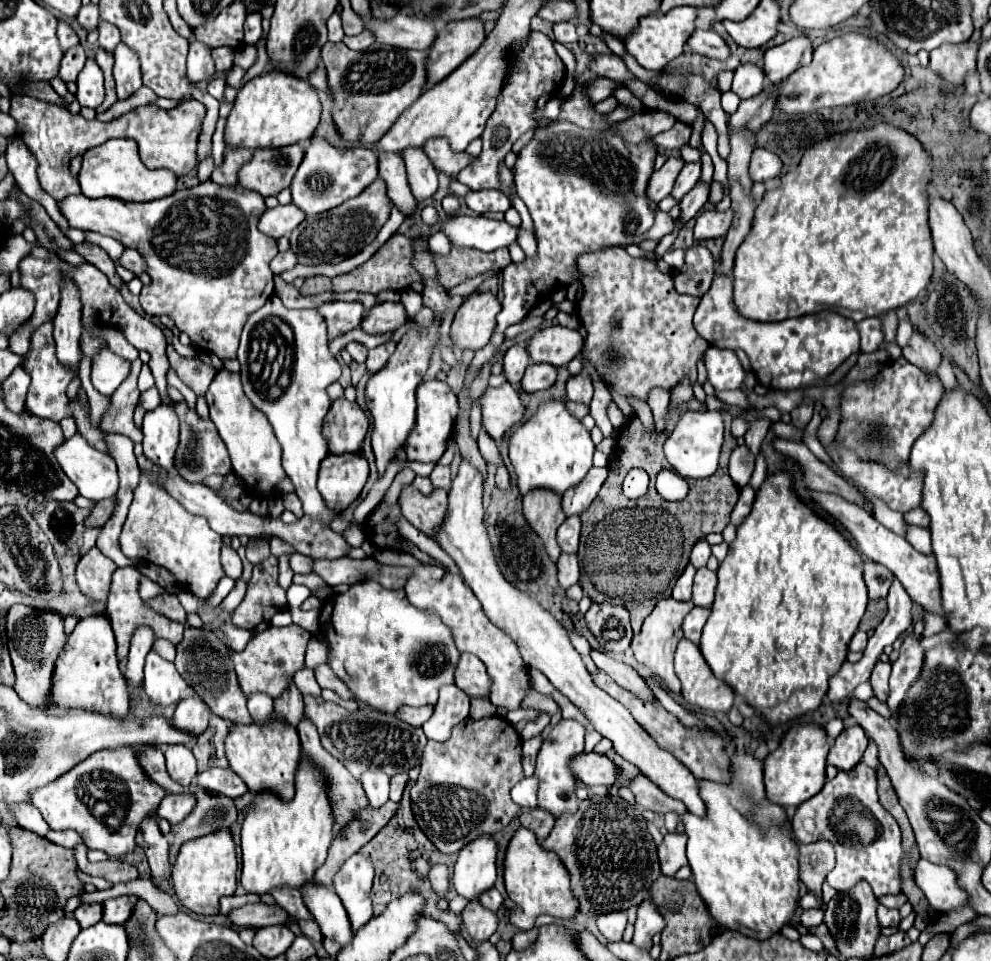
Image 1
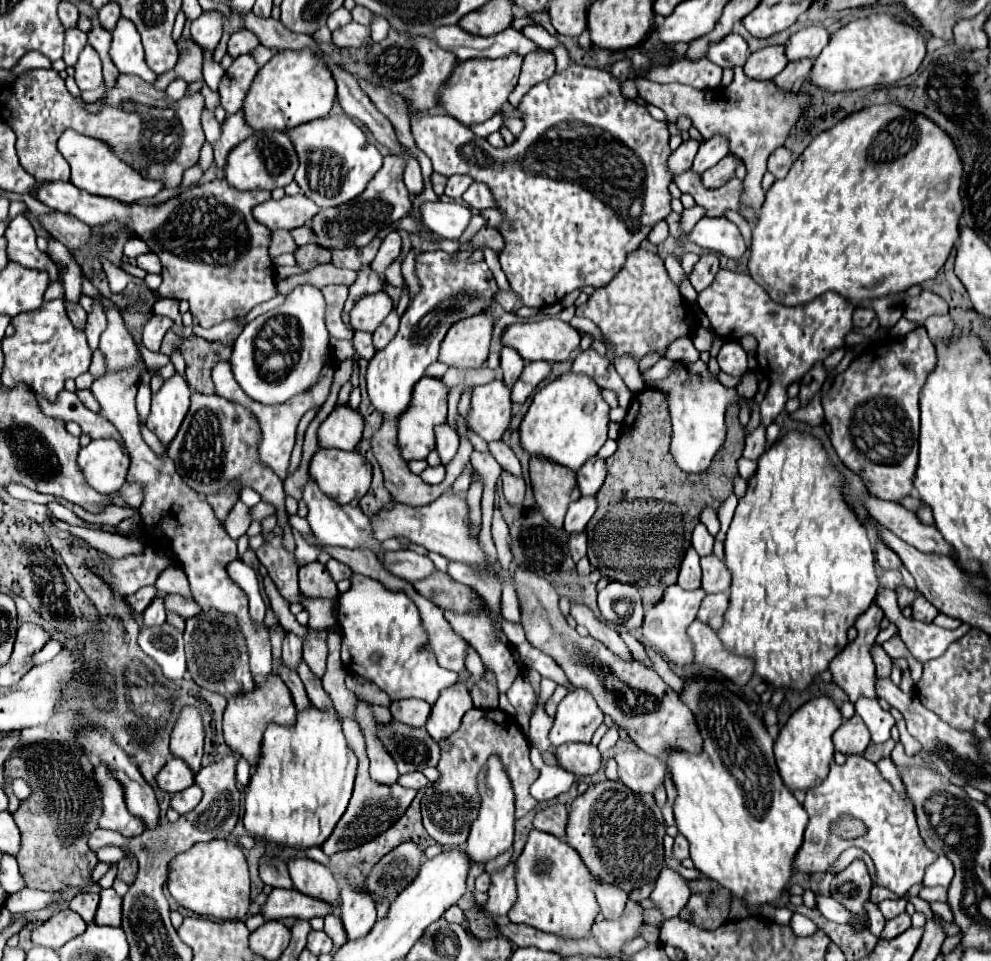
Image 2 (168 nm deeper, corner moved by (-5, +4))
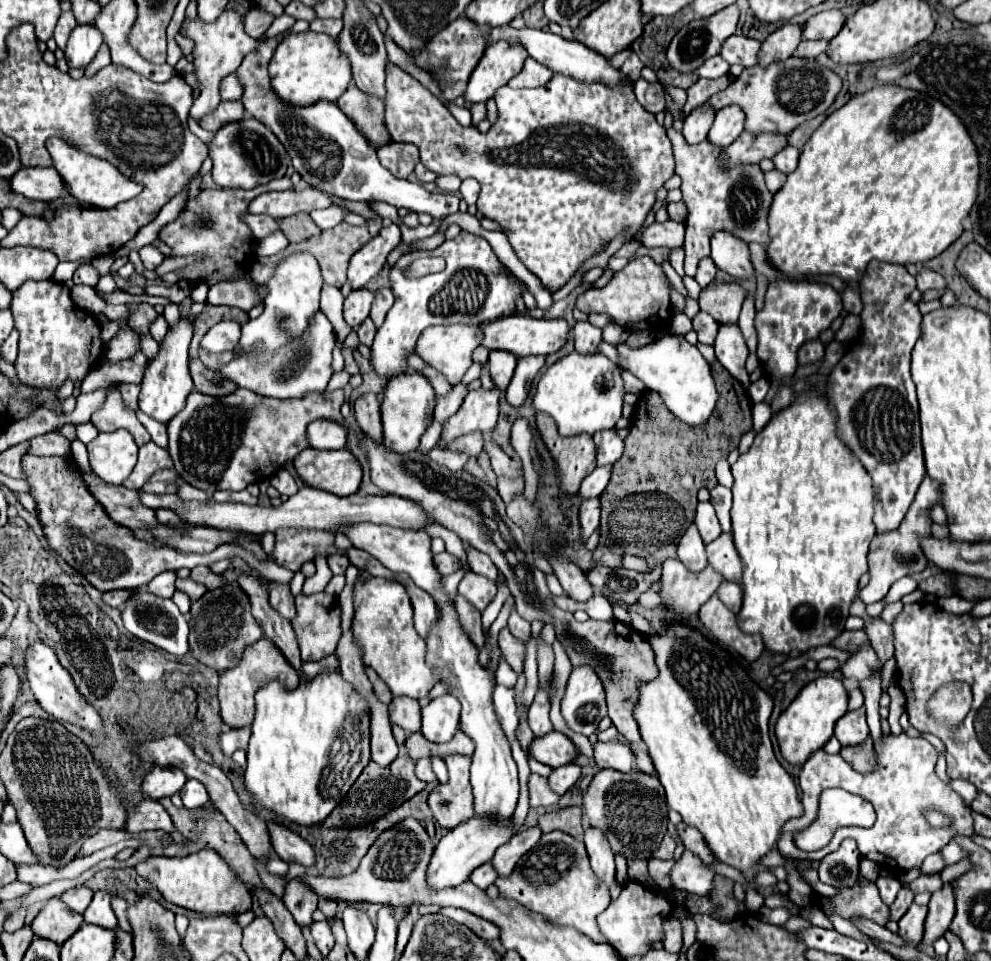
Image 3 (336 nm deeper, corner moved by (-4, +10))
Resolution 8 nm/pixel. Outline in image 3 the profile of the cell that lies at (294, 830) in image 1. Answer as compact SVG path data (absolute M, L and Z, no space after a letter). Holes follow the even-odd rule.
M339 671L309 679L307 685L299 685L293 691L285 691L275 681L269 681L257 691L257 713L251 727L253 735L247 749L245 771L245 787L257 805L291 823L309 827L323 823L341 803L371 759L367 727L355 729L359 733L355 735L359 737L357 747L343 747L341 753L333 753L333 743L341 737L349 715L351 695L353 691L345 685Z

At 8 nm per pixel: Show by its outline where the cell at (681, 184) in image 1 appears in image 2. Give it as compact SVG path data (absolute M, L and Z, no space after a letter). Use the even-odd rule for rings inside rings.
M714 135L714 139L708 139L700 145L700 151L694 159L692 169L696 173L704 173L706 169L714 167L722 157L726 157L730 153L730 149L726 147L726 139L722 139L722 135Z

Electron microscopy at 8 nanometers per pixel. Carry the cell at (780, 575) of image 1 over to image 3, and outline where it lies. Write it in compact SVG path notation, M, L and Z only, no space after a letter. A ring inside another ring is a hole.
M811 391L809 395L797 397L787 409L773 415L767 427L755 435L755 441L751 449L743 455L739 455L737 463L731 467L733 473L733 507L731 507L731 523L733 523L733 543L743 563L743 577L741 577L741 589L743 589L743 605L737 615L737 625L743 633L757 633L763 637L765 649L769 653L779 653L787 657L805 655L809 649L819 645L829 645L833 639L837 639L845 631L845 621L849 617L849 607L859 591L859 579L867 571L867 551L869 543L875 537L875 525L873 525L873 487L867 471L863 465L853 457L853 453L837 439L835 435L835 413L827 407L825 395L815 395Z

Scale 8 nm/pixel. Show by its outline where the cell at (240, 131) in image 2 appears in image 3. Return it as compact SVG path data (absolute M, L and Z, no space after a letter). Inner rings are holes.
M221 101L219 107L213 113L209 113L209 117L203 117L199 125L211 133L217 133L223 125L231 121L241 121L243 117L245 107L241 105L241 101Z

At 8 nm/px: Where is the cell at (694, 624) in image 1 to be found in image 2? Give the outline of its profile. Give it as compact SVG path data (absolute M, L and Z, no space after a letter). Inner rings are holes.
M716 593L716 595L706 595L702 605L700 605L700 611L698 611L698 619L708 623L712 629L720 629L722 623L724 623L724 613L726 613L726 607L730 603L730 595L728 593Z

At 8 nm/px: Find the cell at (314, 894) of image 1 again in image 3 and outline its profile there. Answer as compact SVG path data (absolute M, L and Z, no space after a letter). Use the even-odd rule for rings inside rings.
M269 823L269 835L273 841L275 853L285 861L285 863L299 863L305 867L315 865L315 853L307 841L303 841L299 835L289 831L283 825Z

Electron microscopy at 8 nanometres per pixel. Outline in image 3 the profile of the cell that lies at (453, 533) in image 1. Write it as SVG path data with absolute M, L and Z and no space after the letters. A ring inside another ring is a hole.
M303 485L293 497L289 497L279 507L249 507L241 503L215 503L213 499L205 503L183 503L177 494L148 494L141 493L142 503L155 510L160 507L173 509L177 515L189 523L195 525L211 525L217 529L235 529L245 531L253 535L263 535L265 531L275 531L277 527L307 527L307 529L325 529L329 531L329 525L337 525L337 521L373 521L375 525L391 525L405 531L423 531L429 523L435 523L435 519L415 501L409 501L399 495L349 495L349 497L337 497L333 493L325 493L321 489L313 489L309 485Z

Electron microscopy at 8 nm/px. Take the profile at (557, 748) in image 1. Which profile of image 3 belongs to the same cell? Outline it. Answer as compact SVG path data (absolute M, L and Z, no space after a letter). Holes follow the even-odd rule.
M589 665L573 669L567 691L561 699L561 715L571 731L587 737L607 715L605 689L601 685L601 679L597 677L597 673L593 673L593 669L589 669Z

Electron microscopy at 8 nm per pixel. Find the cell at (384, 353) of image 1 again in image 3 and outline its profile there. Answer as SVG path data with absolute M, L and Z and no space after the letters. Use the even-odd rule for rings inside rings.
M379 289L375 293L375 303L373 303L373 309L371 309L371 319L373 319L375 327L383 325L385 315L393 307L393 303L395 303L395 297L393 297L391 289Z

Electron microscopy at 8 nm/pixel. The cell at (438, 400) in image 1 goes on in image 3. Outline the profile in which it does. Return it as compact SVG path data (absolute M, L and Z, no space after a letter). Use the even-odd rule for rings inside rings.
M403 373L387 383L381 403L381 421L383 421L383 443L387 449L395 453L415 451L421 435L427 431L429 423L433 423L433 407L435 407L435 391L429 379L421 373Z

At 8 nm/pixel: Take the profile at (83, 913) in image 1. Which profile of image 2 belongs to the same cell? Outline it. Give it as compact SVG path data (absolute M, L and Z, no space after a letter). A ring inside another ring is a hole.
M82 893L82 895L76 895L72 901L70 901L70 909L76 911L86 923L92 923L94 921L94 913L98 909L98 899L100 895L98 893Z

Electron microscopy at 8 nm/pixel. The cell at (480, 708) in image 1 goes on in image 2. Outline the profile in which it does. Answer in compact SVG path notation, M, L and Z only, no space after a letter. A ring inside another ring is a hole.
M468 647L466 653L466 669L472 673L472 679L480 679L484 675L484 663L478 659L478 653L474 653L472 647Z

